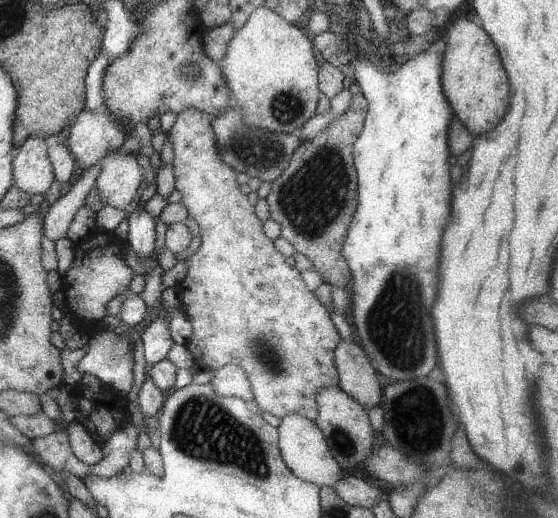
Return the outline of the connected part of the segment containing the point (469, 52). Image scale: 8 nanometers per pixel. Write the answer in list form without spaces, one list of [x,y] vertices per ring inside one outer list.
[[[472,16],[452,18],[450,26],[444,28],[444,52],[442,52],[442,94],[456,117],[468,132],[482,134],[490,130],[506,110],[508,84],[500,66],[500,58],[488,38],[488,34],[474,24]]]

